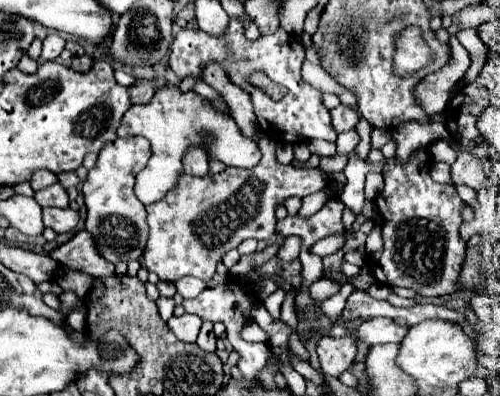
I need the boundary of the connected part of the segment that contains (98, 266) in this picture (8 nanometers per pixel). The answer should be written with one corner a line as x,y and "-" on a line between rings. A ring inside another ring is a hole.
88,231
76,233
68,243
54,249
52,259
70,269
88,273
92,277
114,275
114,265
98,253
94,237

